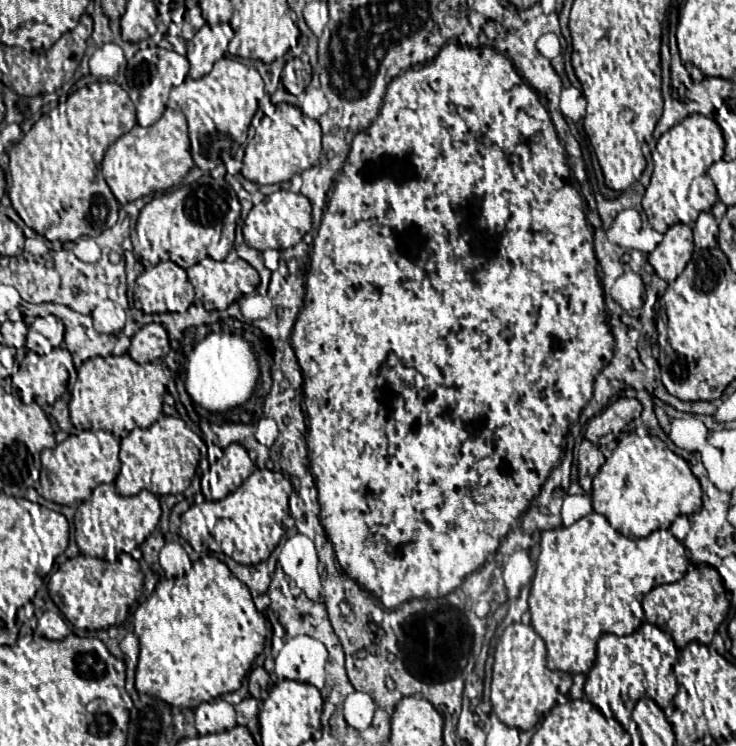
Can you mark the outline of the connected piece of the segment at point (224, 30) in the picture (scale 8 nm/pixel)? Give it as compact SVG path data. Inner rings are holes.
M220 23L213 26L205 24L189 42L187 42L187 60L191 62L189 76L193 80L199 80L207 76L213 68L213 64L225 56L228 44L233 38L234 32L228 23Z

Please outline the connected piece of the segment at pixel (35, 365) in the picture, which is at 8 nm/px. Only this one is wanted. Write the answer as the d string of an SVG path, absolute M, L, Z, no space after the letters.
M61 347L47 355L28 351L19 371L12 376L12 383L18 388L22 402L30 404L35 399L53 405L67 391L69 374L64 365L71 358L71 353Z

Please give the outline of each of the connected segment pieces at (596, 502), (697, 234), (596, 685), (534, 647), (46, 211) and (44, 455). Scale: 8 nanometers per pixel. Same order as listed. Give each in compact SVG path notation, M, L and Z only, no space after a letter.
M627 432L621 436L613 454L605 460L599 468L597 476L593 478L593 510L603 514L609 524L627 538L645 538L659 528L669 528L673 520L681 514L689 516L701 510L701 484L693 476L689 464L673 454L657 436L637 436L635 432Z
M701 212L701 216L693 224L693 243L699 248L715 248L717 246L717 220L711 212Z
M647 622L629 636L617 638L615 634L603 634L597 644L595 666L587 674L585 696L606 718L614 718L621 726L627 726L635 702L643 696L655 700L661 708L669 706L677 694L677 680L673 674L677 656L673 638Z
M521 622L505 628L495 648L493 680L491 680L491 706L493 714L507 726L531 730L557 702L561 694L571 688L571 674L547 668L547 648L543 638Z
M93 82L73 92L66 101L61 102L55 110L43 114L23 136L23 140L13 144L8 151L8 171L13 178L13 184L8 190L11 204L29 228L33 228L37 234L45 236L51 242L67 242L81 236L99 236L103 230L111 228L117 222L119 202L103 180L101 160L105 150L121 134L129 132L137 124L133 102L129 100L127 92L115 82Z
M85 430L78 435L69 435L61 444L51 450L41 452L41 492L45 500L65 504L65 506L79 506L83 500L89 498L89 492L99 484L111 484L121 470L119 460L120 442L107 431Z

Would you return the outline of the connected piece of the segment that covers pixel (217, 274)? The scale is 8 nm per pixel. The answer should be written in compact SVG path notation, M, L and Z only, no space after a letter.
M207 256L205 260L191 266L187 270L187 274L189 274L189 282L195 288L195 296L203 302L205 310L225 310L229 304L233 304L235 300L239 300L245 294L251 294L259 286L257 270L241 258L235 262L225 262L225 260L217 262Z

